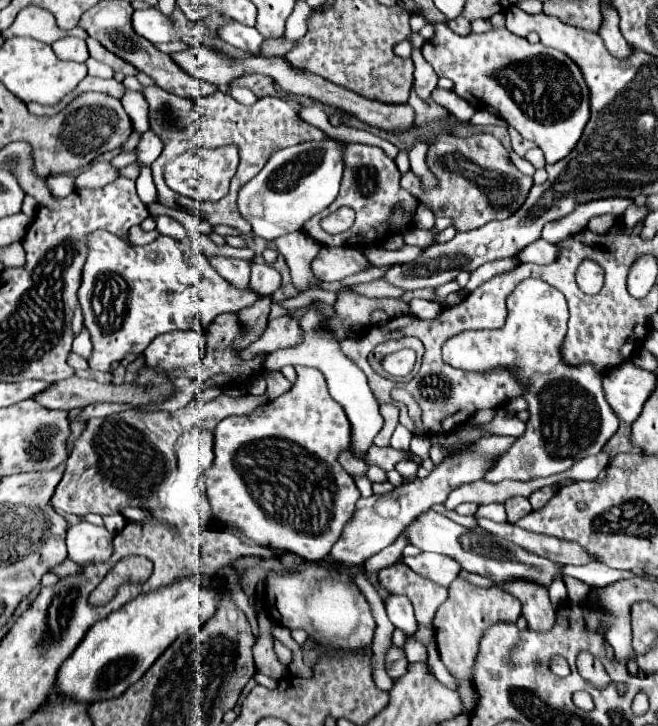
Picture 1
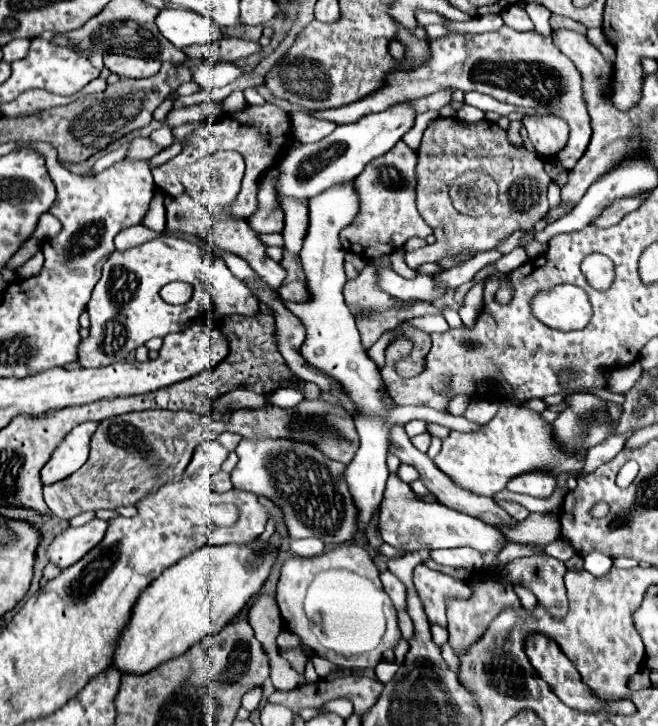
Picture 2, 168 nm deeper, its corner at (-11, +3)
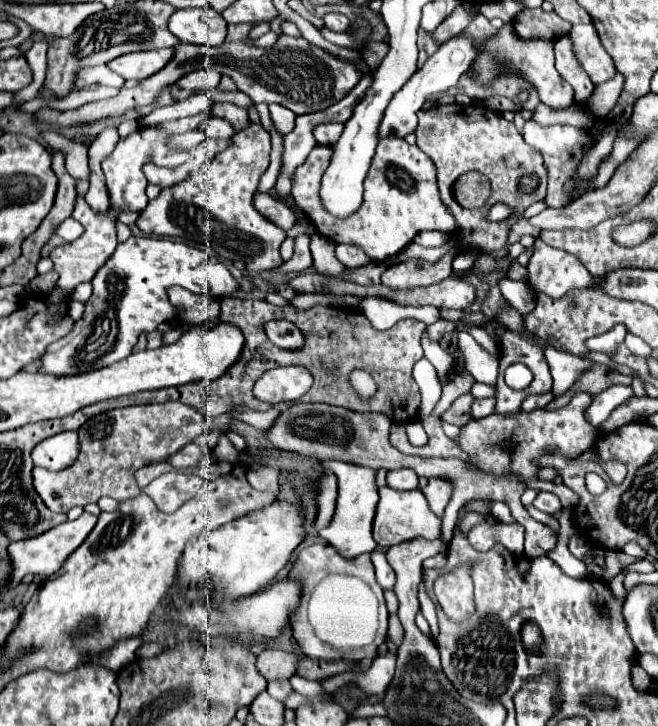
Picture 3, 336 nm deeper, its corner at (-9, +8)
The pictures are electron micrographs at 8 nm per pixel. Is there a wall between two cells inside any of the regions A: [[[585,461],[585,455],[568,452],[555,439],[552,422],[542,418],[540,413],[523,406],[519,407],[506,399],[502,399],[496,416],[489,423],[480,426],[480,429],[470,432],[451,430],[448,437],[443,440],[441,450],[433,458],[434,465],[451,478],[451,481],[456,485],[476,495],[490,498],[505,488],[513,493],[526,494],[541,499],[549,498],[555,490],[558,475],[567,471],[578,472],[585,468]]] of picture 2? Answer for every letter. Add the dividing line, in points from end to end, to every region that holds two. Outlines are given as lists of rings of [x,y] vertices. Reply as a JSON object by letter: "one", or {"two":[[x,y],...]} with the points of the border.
{"A":{"two":[[555,478],[547,472],[525,472],[514,476],[506,484],[507,487]]}}

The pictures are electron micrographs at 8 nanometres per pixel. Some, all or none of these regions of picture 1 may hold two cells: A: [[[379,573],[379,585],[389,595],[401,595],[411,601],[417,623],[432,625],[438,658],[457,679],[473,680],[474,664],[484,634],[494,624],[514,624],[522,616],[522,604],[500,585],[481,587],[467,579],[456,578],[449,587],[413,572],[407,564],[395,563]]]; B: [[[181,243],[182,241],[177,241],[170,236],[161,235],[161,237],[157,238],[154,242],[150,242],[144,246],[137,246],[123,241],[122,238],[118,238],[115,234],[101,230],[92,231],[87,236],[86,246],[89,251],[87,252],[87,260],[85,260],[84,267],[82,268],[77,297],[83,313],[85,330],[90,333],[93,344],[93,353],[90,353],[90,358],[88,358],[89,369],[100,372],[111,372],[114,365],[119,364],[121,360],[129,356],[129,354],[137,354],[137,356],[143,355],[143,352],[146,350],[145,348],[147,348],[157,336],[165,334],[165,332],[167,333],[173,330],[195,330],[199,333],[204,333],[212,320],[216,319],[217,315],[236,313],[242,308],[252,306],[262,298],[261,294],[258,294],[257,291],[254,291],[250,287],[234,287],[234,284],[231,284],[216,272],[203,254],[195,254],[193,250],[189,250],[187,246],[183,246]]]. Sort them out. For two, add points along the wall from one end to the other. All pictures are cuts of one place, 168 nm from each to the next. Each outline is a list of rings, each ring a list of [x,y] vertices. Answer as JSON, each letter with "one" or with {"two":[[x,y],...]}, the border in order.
{"A":{"two":[[448,587],[447,596],[436,609],[431,621],[432,624]]},"B":"one"}

